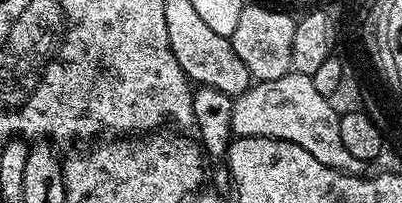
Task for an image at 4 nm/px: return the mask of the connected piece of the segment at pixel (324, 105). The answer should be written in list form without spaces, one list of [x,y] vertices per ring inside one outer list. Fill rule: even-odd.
[[[290,71],[279,79],[258,81],[233,103],[233,131],[237,137],[274,137],[311,151],[319,163],[340,173],[364,174],[366,162],[355,159],[339,135],[340,116],[331,109],[329,98],[319,95],[312,77]]]

